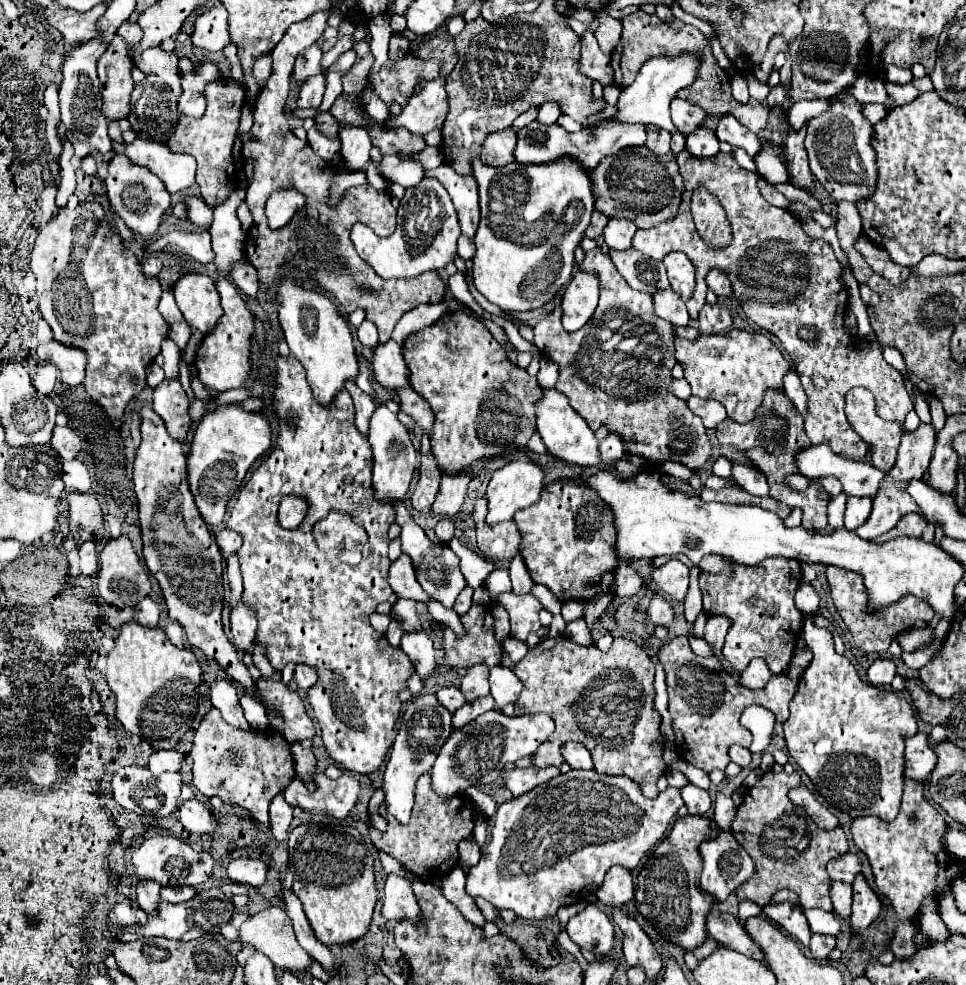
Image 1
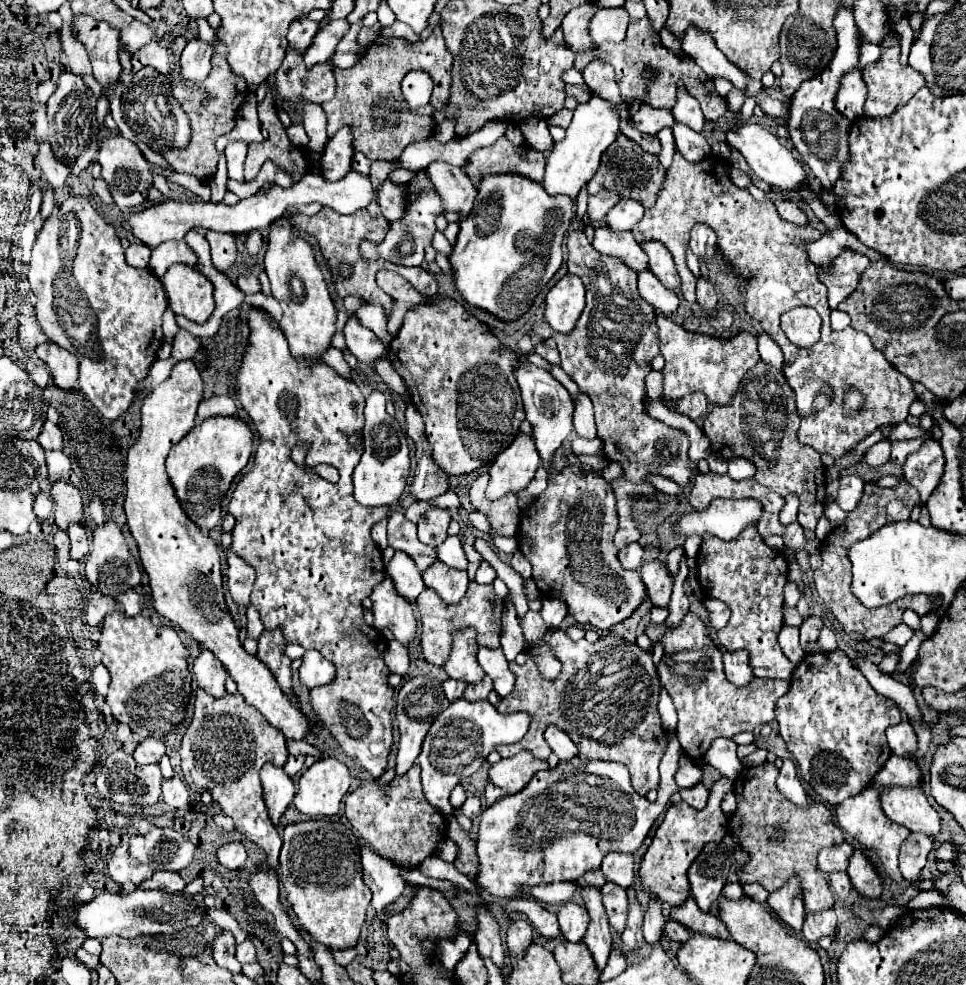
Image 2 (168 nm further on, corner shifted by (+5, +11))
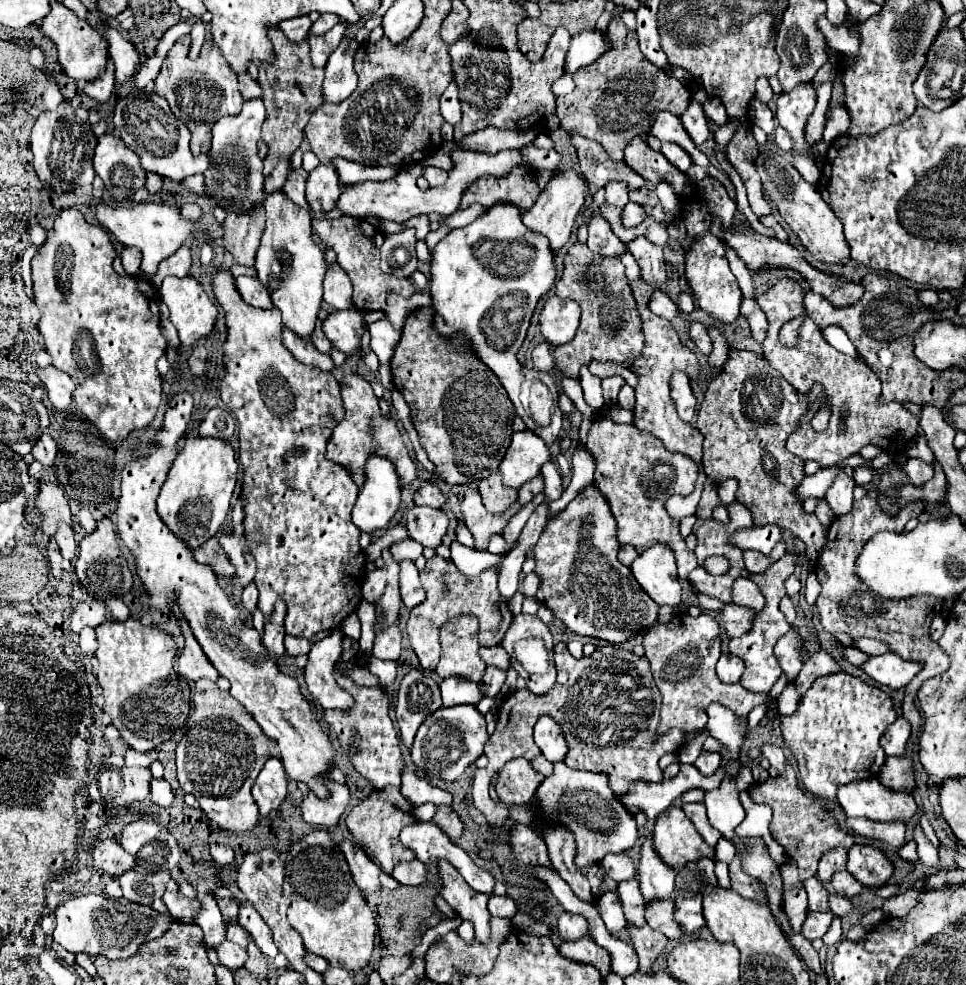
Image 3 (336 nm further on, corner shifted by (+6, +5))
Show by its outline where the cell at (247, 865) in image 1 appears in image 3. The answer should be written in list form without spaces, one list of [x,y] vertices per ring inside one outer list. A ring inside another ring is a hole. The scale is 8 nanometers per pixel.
[[[211,843],[211,857],[217,865],[231,865],[233,863],[233,849],[229,845],[219,845]]]

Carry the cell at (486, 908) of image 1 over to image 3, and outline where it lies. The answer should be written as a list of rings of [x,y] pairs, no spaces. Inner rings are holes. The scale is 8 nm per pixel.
[[[437,805],[437,813],[433,817],[433,821],[439,825],[439,829],[443,833],[447,833],[453,841],[459,841],[459,837],[463,835],[463,825],[459,821],[459,815],[449,807],[449,805]]]

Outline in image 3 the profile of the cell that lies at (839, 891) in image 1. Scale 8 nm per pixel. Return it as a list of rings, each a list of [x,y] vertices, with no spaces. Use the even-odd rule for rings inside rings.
[[[849,871],[835,873],[831,879],[831,887],[841,897],[853,897],[853,895],[859,895],[863,891],[863,885]]]

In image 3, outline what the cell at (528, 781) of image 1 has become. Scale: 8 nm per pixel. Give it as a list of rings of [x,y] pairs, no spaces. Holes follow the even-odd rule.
[[[513,759],[499,771],[497,781],[497,797],[505,805],[523,805],[535,797],[539,783],[543,783],[543,775],[533,771],[527,759]]]

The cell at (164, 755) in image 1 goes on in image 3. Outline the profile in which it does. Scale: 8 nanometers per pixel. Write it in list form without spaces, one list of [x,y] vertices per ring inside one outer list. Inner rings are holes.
[[[127,749],[125,753],[125,767],[149,767],[153,761],[157,761],[157,753],[139,753],[135,749]]]

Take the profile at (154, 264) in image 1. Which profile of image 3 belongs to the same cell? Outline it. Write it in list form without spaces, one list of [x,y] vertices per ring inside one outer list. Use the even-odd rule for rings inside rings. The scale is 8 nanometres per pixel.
[[[125,247],[121,253],[121,263],[129,275],[137,275],[141,267],[141,251],[137,247]]]

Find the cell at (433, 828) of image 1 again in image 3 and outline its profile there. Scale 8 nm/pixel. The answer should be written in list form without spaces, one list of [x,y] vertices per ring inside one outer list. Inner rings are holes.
[[[387,787],[383,791],[373,791],[367,799],[363,799],[349,815],[347,815],[347,827],[351,831],[351,835],[355,837],[355,841],[363,847],[367,847],[375,859],[379,861],[381,869],[385,873],[391,873],[393,867],[401,861],[413,861],[415,855],[411,849],[399,845],[399,831],[407,825],[413,823],[413,817],[409,815],[409,811],[413,811],[413,807],[409,805],[407,799],[403,799],[403,795],[399,793],[399,789],[395,787]]]

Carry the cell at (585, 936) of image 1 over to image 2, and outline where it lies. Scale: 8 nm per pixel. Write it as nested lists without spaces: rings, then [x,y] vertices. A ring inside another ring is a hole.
[[[570,901],[560,907],[558,923],[560,923],[562,935],[566,937],[566,941],[578,943],[578,941],[582,941],[588,925],[590,925],[590,915],[582,905],[576,905]]]

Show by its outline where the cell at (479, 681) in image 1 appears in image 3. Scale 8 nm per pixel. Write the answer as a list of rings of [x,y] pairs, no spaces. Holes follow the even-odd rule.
[[[461,615],[457,619],[449,619],[441,627],[441,659],[437,663],[439,677],[459,675],[471,681],[481,681],[485,663],[479,657],[477,643],[479,623],[473,615]]]

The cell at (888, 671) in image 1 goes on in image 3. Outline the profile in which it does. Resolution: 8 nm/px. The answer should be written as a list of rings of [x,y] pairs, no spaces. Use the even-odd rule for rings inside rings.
[[[895,653],[869,657],[861,669],[879,685],[889,689],[905,689],[907,683],[923,669],[921,661],[905,661]]]

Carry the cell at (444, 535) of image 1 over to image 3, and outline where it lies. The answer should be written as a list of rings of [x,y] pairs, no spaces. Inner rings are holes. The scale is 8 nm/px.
[[[411,507],[407,511],[407,531],[409,537],[423,547],[439,547],[441,539],[447,531],[449,519],[441,509],[431,509],[431,507]]]

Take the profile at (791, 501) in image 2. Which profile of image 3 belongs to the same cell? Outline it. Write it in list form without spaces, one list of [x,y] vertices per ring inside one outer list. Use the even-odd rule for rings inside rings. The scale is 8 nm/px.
[[[763,525],[753,529],[743,529],[731,535],[731,541],[739,549],[757,549],[761,553],[769,553],[777,541],[781,541],[781,529],[775,525]]]

